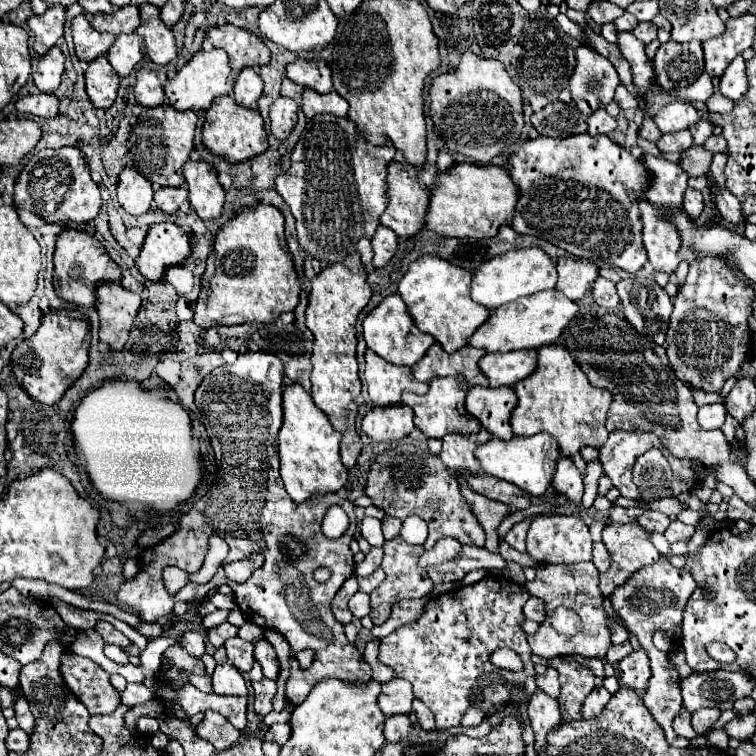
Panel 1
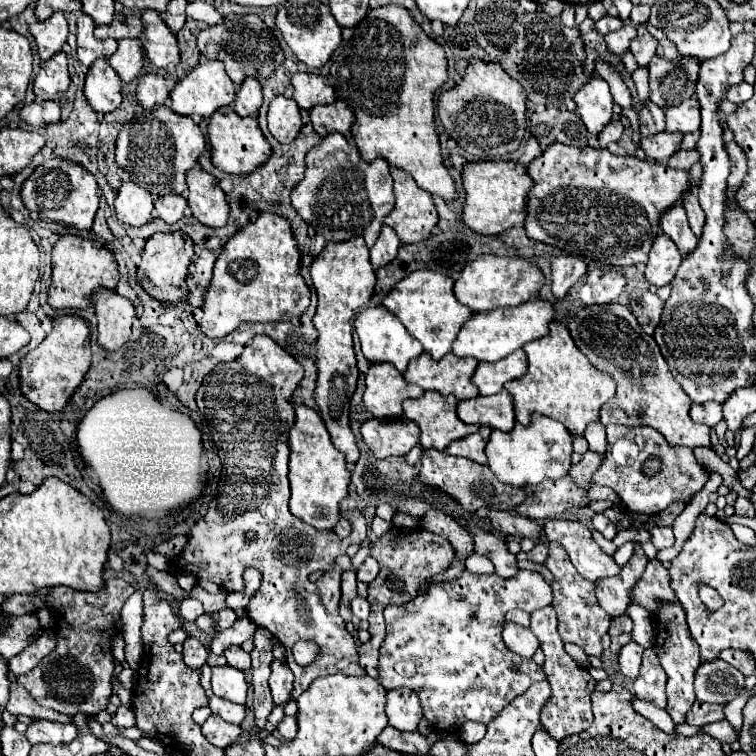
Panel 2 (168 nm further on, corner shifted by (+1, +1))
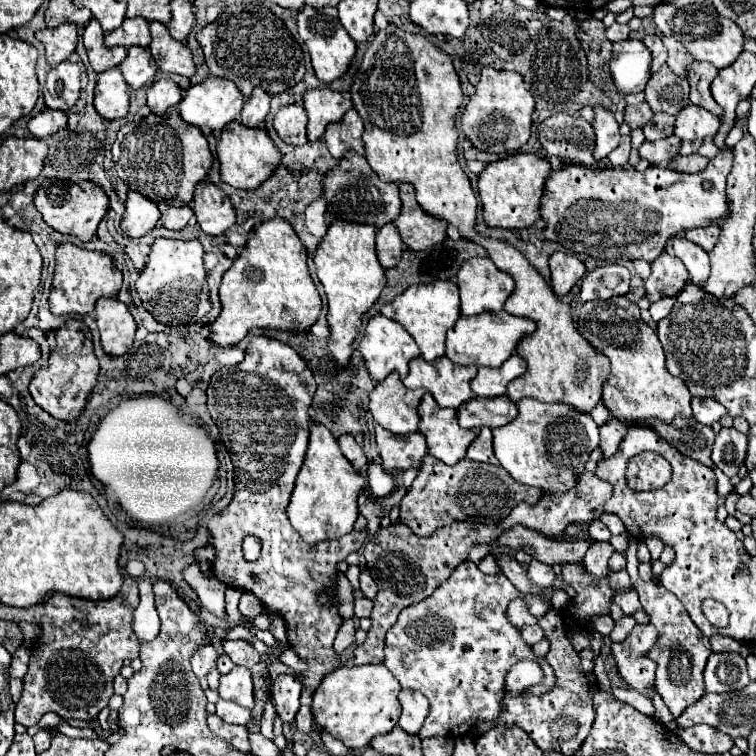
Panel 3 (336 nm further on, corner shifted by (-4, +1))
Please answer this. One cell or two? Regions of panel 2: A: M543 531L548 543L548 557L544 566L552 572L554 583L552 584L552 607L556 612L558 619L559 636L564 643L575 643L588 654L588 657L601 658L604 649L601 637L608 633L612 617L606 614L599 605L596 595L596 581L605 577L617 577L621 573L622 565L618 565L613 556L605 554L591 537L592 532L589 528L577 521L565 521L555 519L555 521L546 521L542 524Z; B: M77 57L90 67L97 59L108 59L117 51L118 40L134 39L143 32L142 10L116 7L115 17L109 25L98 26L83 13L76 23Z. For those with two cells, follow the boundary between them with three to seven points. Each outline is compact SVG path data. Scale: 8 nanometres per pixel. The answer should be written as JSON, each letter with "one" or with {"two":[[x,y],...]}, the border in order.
{"A":{"two":[[547,542],[558,541],[566,551],[572,565],[586,579],[595,581]]},"B":{"two":[[96,25],[93,30],[93,34],[96,37],[99,39],[112,37],[117,40]]}}

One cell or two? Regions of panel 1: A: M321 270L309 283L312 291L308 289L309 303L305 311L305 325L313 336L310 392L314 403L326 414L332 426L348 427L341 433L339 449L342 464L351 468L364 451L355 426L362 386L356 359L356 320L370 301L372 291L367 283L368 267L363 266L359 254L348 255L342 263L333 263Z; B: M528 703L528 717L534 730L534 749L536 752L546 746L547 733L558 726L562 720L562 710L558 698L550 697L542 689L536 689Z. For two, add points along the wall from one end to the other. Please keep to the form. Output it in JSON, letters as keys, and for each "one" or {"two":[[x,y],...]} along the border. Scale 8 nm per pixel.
{"A":"one","B":"one"}

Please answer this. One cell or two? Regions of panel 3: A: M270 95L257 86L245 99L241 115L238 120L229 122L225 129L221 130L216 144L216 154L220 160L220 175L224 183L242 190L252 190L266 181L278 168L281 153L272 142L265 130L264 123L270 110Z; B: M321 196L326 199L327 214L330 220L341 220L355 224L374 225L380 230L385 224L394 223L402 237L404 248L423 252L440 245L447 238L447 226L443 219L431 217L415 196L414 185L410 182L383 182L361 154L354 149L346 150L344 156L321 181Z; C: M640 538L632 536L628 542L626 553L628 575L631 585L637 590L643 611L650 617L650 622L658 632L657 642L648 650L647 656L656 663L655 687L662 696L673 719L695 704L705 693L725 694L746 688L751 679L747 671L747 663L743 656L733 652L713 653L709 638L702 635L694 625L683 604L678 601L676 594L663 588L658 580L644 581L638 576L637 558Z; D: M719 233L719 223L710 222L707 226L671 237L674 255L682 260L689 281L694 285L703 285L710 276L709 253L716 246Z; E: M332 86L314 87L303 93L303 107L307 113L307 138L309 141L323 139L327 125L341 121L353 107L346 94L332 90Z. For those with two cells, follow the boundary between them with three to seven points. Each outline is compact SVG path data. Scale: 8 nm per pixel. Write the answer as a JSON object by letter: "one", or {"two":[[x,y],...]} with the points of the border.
{"A":{"two":[[238,119],[244,125],[262,127]]},"B":{"two":[[399,183],[400,211],[393,222]]},"C":{"two":[[713,653],[707,659],[702,670],[703,689],[705,692]]},"D":{"two":[[685,233],[684,235],[688,239],[709,252]]},"E":"one"}

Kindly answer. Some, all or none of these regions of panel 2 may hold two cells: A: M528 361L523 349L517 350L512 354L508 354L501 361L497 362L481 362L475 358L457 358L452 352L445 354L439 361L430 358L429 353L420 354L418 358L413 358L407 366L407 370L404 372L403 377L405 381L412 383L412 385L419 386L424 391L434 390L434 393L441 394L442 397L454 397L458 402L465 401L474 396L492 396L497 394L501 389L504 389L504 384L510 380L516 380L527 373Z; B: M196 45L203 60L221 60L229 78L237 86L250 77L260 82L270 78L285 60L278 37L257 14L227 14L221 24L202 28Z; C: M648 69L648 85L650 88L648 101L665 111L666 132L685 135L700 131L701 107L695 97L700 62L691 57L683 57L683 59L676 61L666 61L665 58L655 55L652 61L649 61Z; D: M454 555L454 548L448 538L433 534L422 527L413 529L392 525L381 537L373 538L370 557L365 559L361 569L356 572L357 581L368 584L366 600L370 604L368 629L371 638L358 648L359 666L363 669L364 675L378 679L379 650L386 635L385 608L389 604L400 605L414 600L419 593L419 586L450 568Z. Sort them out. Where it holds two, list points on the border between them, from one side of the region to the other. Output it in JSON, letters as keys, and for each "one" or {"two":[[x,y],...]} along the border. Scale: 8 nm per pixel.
{"A":{"two":[[478,363],[470,378],[478,394]]},"B":"one","C":{"two":[[694,96],[688,97],[676,105],[672,105],[665,111]]},"D":{"two":[[370,557],[377,562],[379,568],[369,584]]}}

